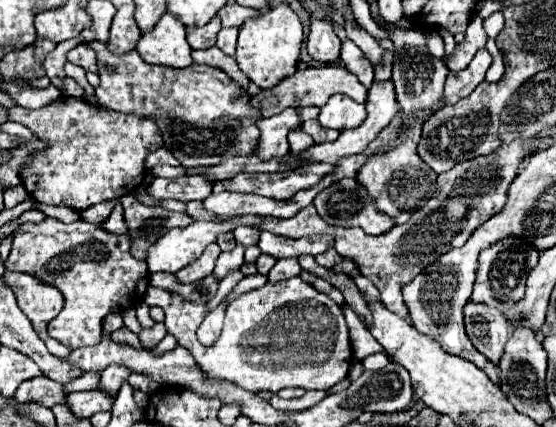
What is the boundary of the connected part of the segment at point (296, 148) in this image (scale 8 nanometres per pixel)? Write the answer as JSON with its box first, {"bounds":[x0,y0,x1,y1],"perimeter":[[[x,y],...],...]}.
{"bounds":[288,128,314,154],"perimeter":[[[294,128],[288,134],[288,142],[290,142],[290,152],[292,154],[302,154],[314,144],[314,140],[306,132],[302,132],[302,128]]]}

